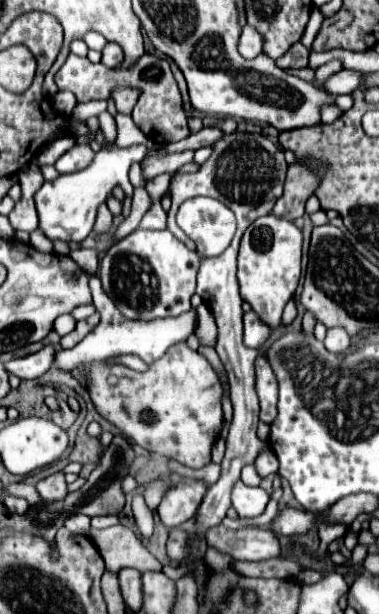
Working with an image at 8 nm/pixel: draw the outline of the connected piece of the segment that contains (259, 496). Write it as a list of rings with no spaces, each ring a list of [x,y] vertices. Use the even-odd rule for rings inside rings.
[[[237,481],[231,491],[231,507],[235,507],[239,517],[257,517],[265,511],[269,493],[261,487],[247,487],[243,481]]]

